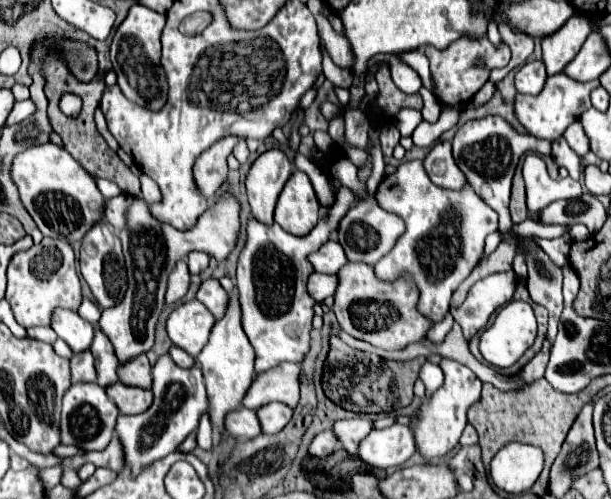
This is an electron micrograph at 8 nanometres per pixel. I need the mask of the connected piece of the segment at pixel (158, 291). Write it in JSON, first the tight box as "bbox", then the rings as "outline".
{"bbox":[97,193,239,363],"outline":[[[223,193],[221,199],[211,203],[211,207],[199,217],[197,225],[191,231],[177,231],[169,225],[157,223],[149,215],[149,207],[143,199],[135,197],[129,215],[127,227],[119,233],[123,243],[123,255],[127,263],[127,281],[129,289],[123,303],[117,307],[105,309],[97,327],[111,341],[119,363],[127,363],[135,355],[149,351],[155,343],[155,325],[163,309],[163,297],[167,287],[167,275],[175,269],[175,263],[189,251],[205,251],[215,261],[225,261],[237,245],[239,239],[239,201],[233,193]]]}

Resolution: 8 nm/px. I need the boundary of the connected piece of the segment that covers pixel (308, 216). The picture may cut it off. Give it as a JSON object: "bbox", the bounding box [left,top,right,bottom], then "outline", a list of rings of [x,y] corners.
{"bbox":[275,171,319,235],"outline":[[[295,171],[285,183],[277,207],[275,223],[291,235],[307,235],[319,219],[319,201],[305,173]]]}

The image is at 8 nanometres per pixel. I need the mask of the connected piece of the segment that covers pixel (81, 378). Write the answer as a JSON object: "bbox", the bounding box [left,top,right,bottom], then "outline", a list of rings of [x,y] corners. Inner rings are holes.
{"bbox":[71,351,95,383],"outline":[[[83,351],[71,357],[71,383],[95,383],[95,367],[91,351]]]}

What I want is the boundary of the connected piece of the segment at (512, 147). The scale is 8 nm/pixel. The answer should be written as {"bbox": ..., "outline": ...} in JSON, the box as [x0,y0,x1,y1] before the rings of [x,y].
{"bbox":[453,115,551,233],"outline":[[[487,115],[483,119],[467,121],[457,129],[457,133],[453,137],[453,157],[455,157],[457,167],[469,179],[475,193],[479,193],[483,197],[483,201],[497,211],[498,229],[501,229],[503,233],[507,233],[513,225],[511,217],[509,217],[509,183],[513,179],[519,157],[527,151],[533,151],[539,155],[549,155],[551,143],[545,139],[535,139],[531,135],[517,133],[499,115]]]}

